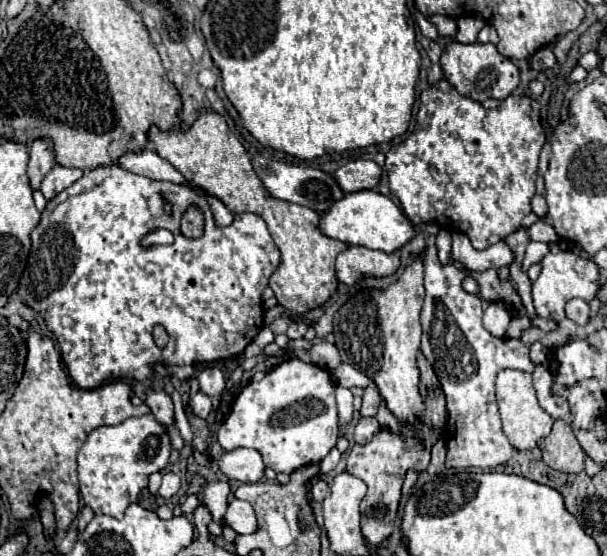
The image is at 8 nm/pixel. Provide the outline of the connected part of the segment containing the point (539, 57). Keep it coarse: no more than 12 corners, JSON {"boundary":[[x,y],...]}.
{"boundary":[[540,48],[532,56],[532,64],[552,68],[556,56],[550,48]]}

